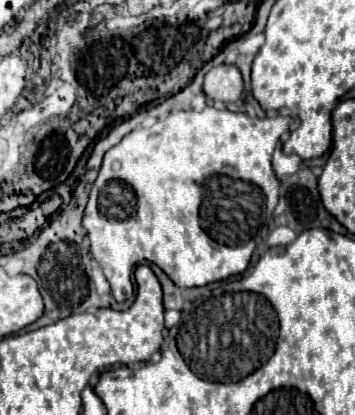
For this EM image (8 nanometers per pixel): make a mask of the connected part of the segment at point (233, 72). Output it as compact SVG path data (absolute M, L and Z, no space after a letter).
M221 64L209 70L205 76L203 92L211 100L221 100L225 104L237 102L243 94L243 78L241 78L239 68Z

